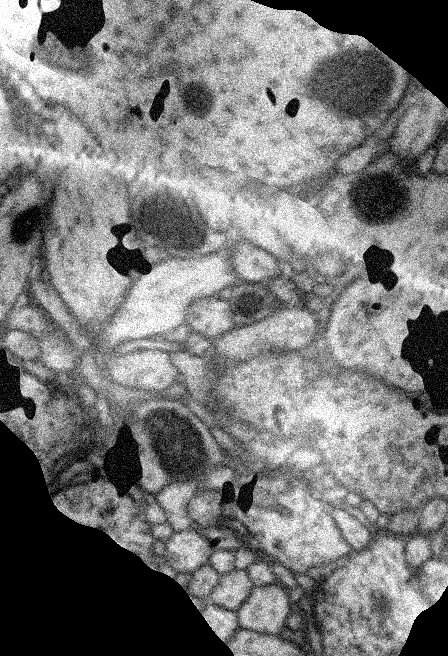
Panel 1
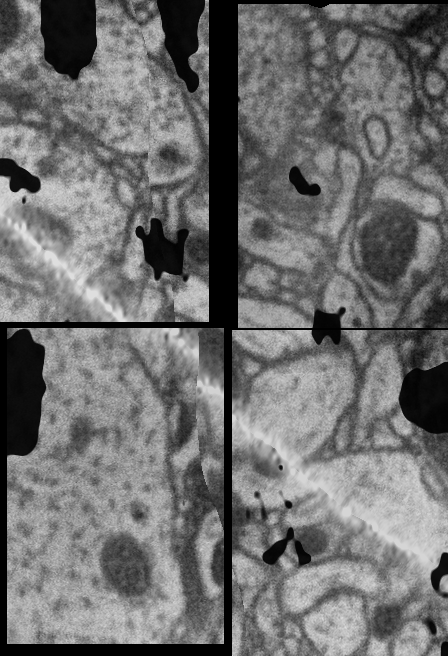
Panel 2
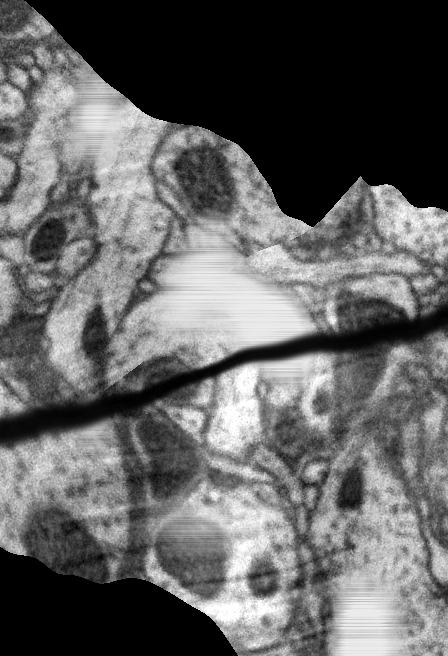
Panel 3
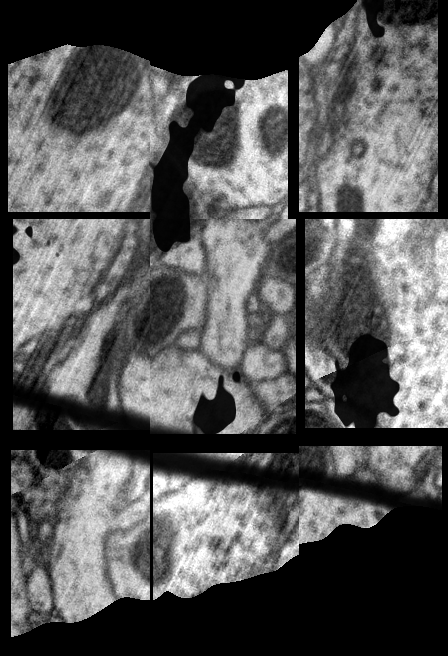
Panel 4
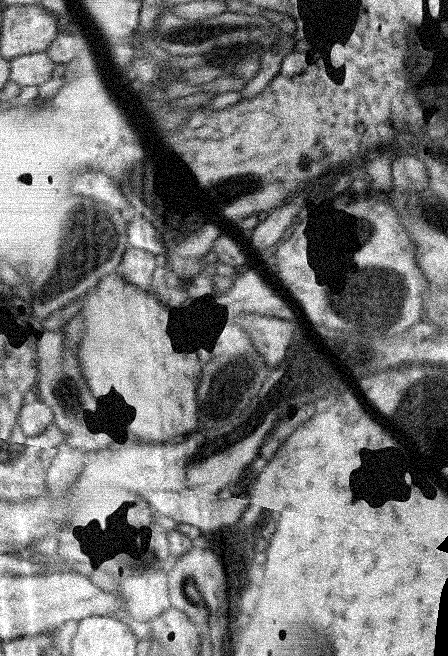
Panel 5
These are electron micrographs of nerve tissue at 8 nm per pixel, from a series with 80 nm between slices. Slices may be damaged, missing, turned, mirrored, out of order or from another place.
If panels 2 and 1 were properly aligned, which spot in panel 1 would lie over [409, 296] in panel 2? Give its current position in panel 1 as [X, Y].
[113, 424]

